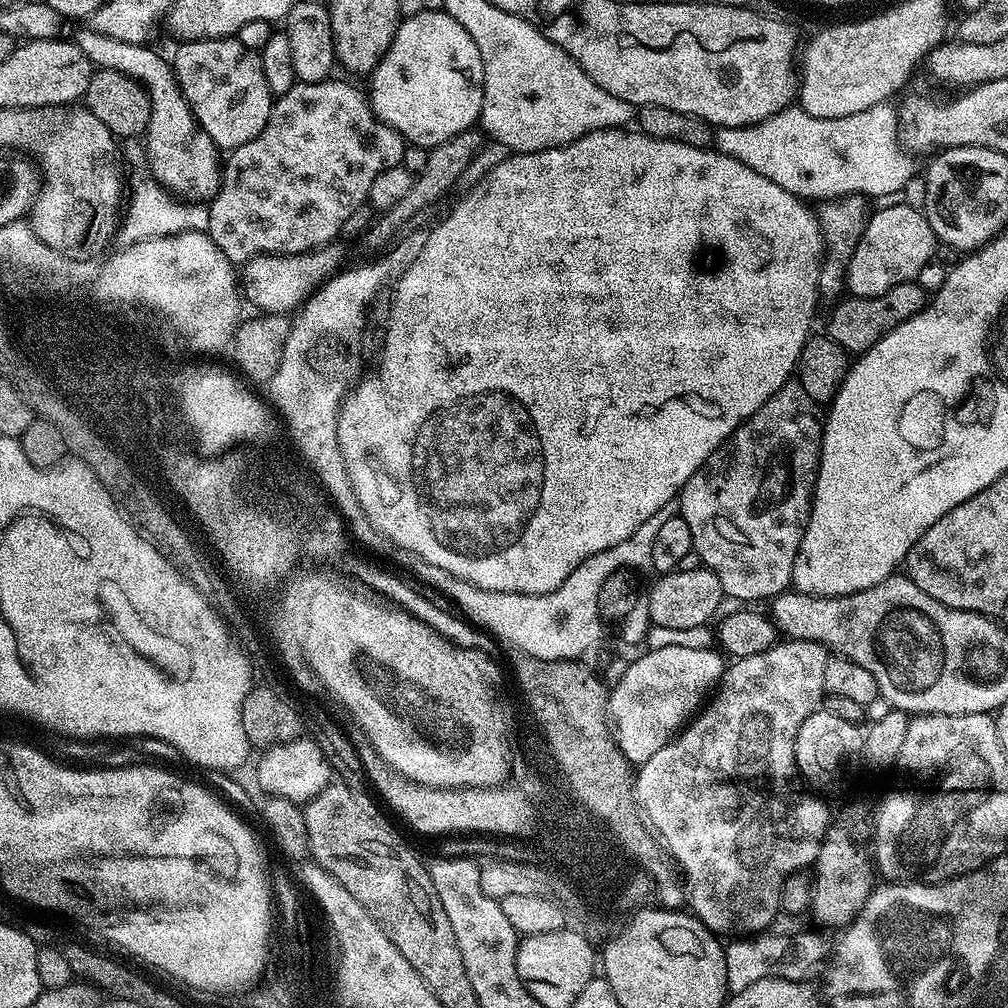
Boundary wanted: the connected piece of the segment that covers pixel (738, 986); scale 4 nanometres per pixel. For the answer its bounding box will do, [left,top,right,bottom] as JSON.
[725,922,820,994]

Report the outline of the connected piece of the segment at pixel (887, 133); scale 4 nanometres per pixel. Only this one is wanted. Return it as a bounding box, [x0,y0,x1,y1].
[714,102,918,200]

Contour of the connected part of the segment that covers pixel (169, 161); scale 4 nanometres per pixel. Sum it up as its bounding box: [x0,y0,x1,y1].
[74,28,206,194]

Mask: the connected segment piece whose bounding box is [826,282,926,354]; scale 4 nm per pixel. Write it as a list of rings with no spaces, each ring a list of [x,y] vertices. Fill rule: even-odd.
[[[916,282],[899,284],[886,290],[886,294],[878,294],[874,298],[852,296],[847,298],[848,300],[841,299],[839,301],[841,304],[833,310],[832,317],[828,320],[827,337],[849,354],[870,351],[887,332],[894,330],[902,322],[906,322],[914,314],[924,309],[926,295],[924,296],[920,286]]]

